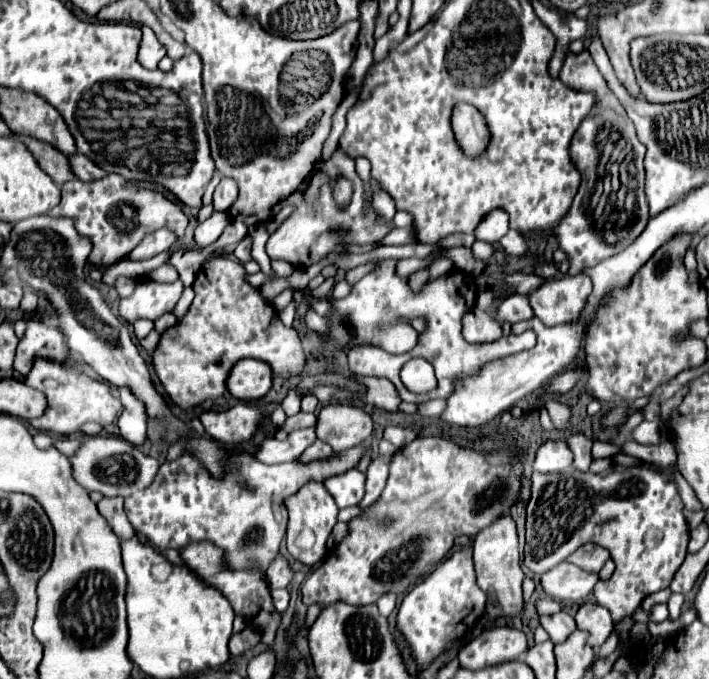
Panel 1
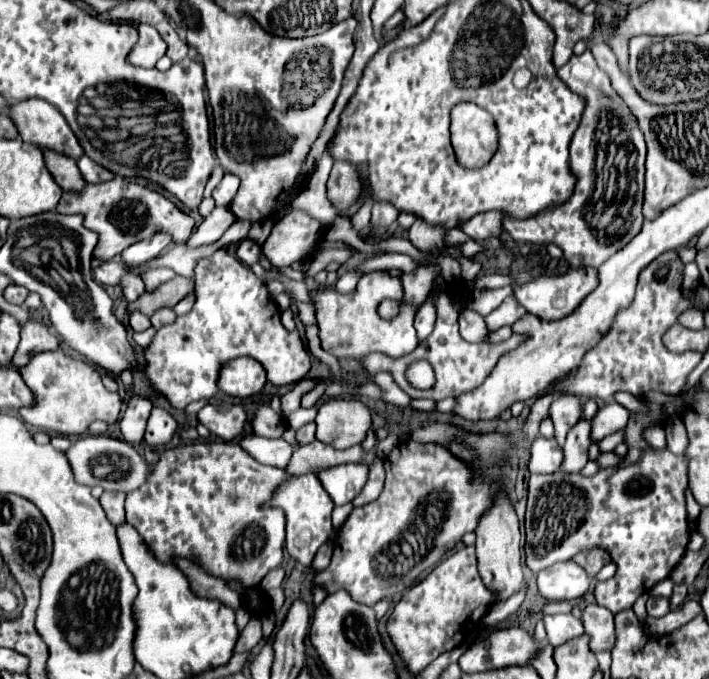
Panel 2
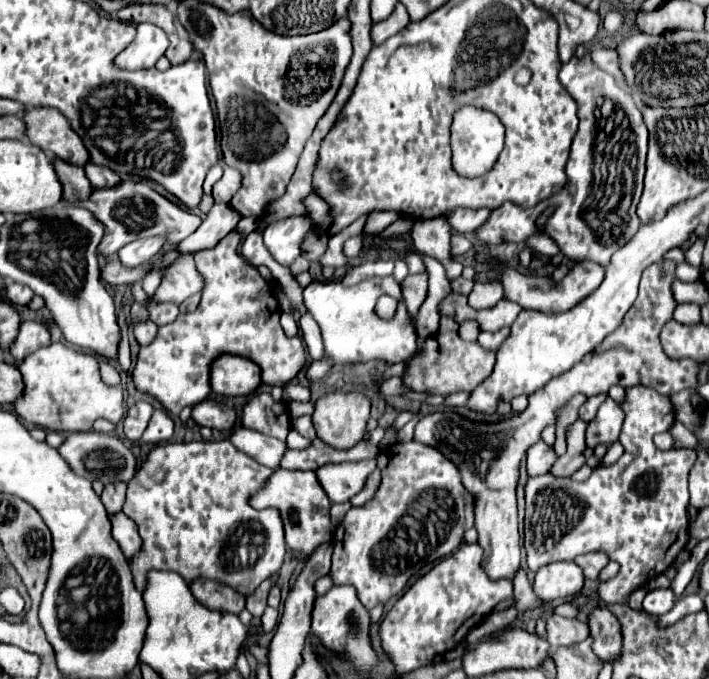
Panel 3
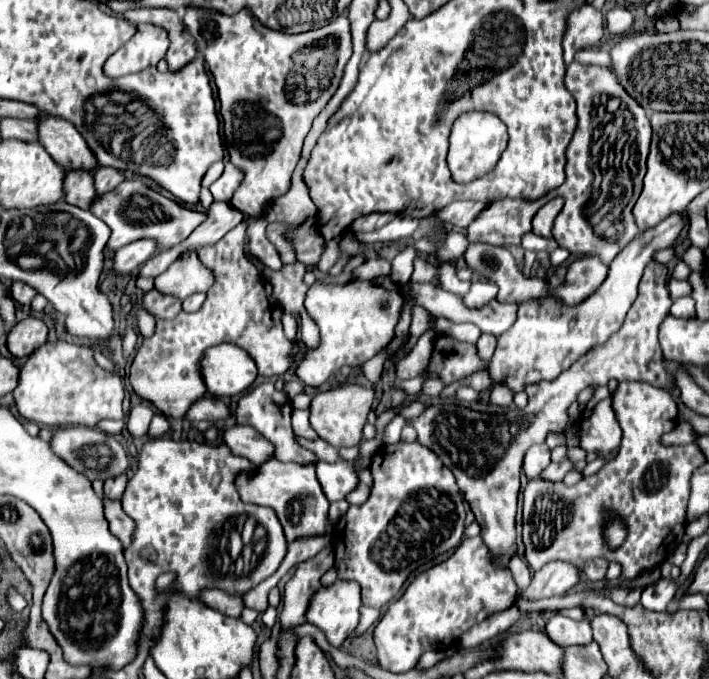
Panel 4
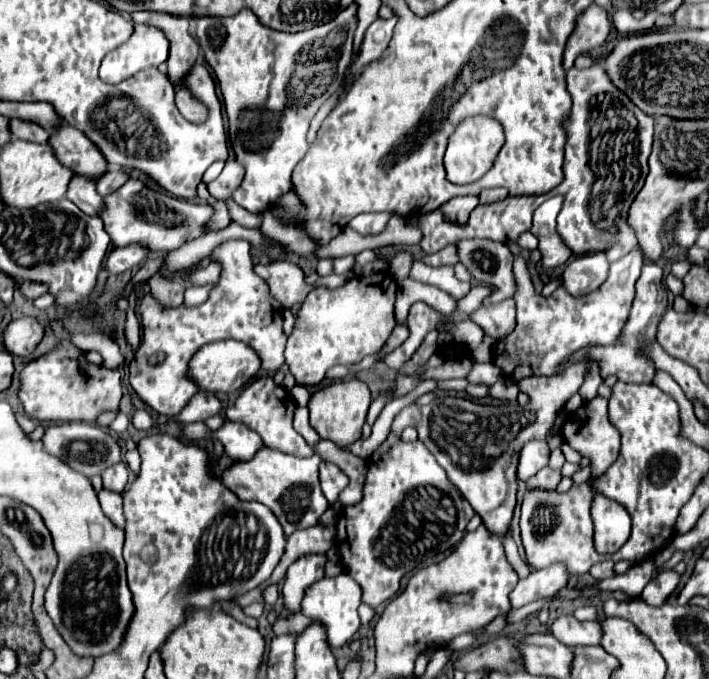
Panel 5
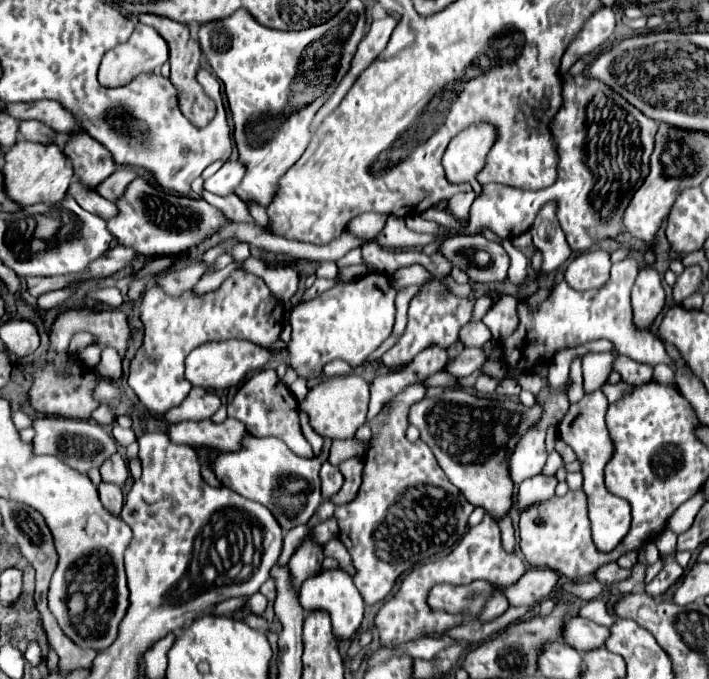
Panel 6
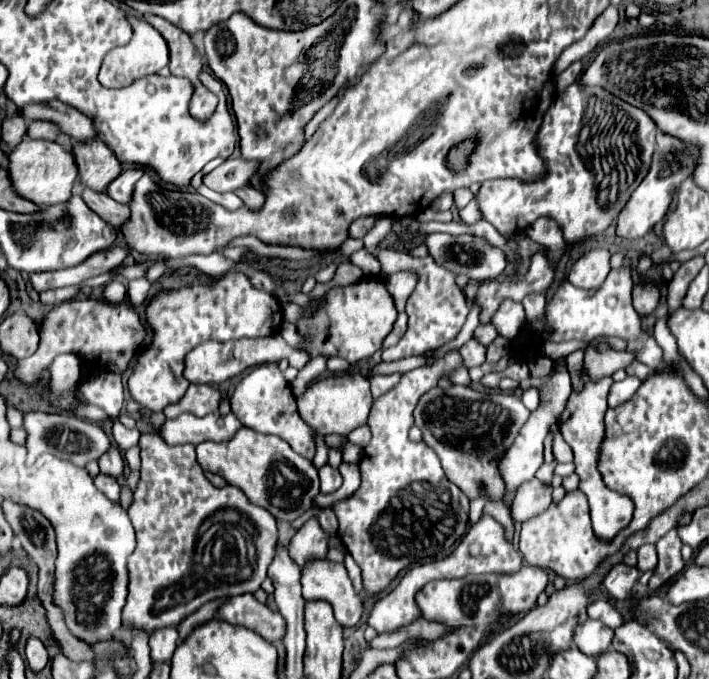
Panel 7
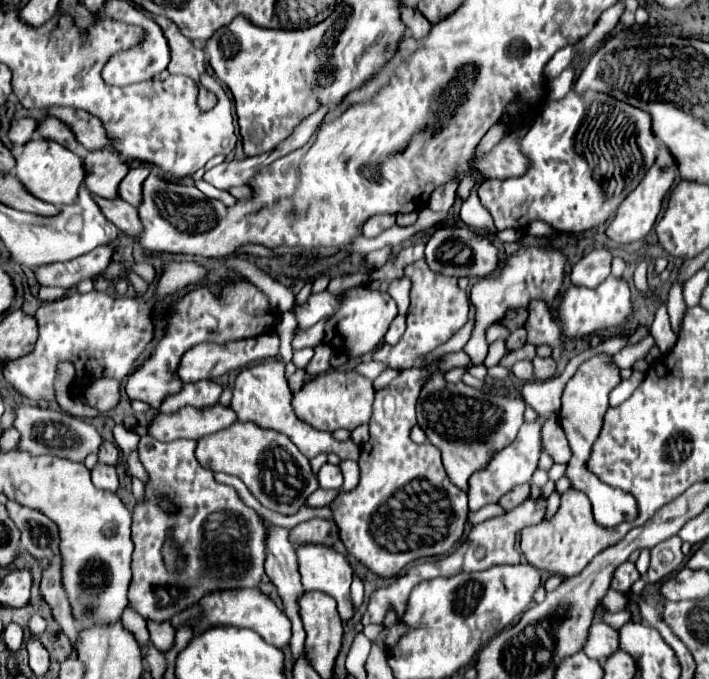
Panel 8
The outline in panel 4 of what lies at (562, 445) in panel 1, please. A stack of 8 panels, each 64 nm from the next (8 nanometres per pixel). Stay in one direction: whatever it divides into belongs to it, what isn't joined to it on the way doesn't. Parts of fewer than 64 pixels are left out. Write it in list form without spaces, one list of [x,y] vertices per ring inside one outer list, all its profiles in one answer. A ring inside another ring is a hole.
[[[538,444],[538,446],[530,446],[526,450],[526,456],[524,456],[524,464],[522,464],[522,470],[526,474],[528,480],[532,478],[538,478],[538,474],[550,464],[550,448],[546,444]]]

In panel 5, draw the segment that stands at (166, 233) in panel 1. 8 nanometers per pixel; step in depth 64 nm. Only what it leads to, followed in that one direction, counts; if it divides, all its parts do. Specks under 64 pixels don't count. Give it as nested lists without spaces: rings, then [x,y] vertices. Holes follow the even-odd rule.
[[[124,246],[124,248],[114,248],[108,256],[106,262],[106,272],[108,274],[122,274],[134,266],[138,266],[148,250],[142,250],[142,246]]]

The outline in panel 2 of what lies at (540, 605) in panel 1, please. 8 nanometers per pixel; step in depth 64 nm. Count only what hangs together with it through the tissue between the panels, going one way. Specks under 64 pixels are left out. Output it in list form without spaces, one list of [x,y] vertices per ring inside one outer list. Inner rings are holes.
[[[552,602],[544,608],[544,614],[570,614],[572,604],[570,602]]]

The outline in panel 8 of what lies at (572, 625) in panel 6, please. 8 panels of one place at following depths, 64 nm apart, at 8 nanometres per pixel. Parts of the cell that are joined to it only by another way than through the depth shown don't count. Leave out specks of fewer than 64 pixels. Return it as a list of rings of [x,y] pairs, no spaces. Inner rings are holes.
[[[600,620],[592,622],[590,634],[588,634],[588,640],[586,640],[586,646],[584,646],[584,654],[588,658],[594,658],[598,662],[604,662],[616,650],[620,650],[618,630],[606,626]]]

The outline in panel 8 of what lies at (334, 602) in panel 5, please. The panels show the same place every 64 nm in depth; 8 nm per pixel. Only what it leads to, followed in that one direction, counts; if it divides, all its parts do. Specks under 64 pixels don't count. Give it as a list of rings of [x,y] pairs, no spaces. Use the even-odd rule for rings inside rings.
[[[300,544],[296,546],[296,556],[298,556],[298,568],[300,568],[304,590],[318,590],[330,594],[338,602],[340,618],[350,620],[354,614],[352,600],[350,600],[350,584],[352,584],[354,570],[348,558],[338,550],[334,550],[334,546],[326,546],[326,544]]]

